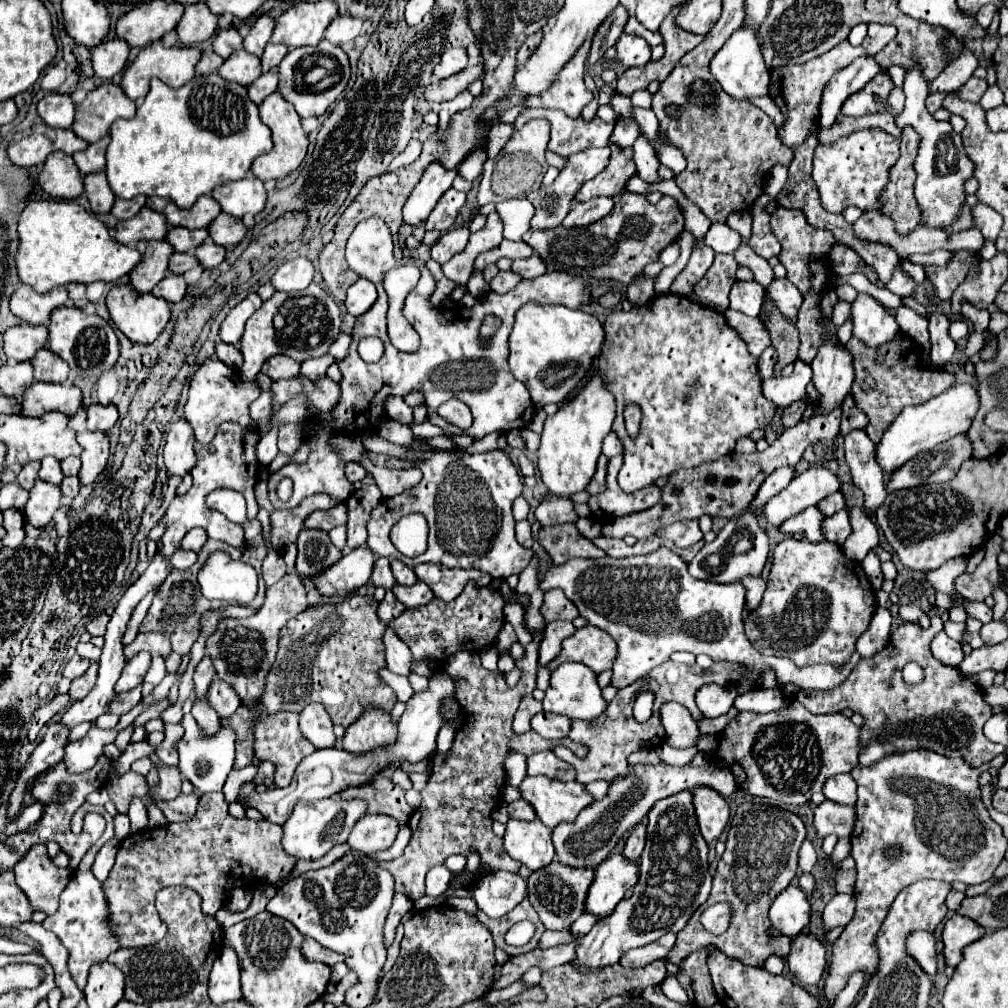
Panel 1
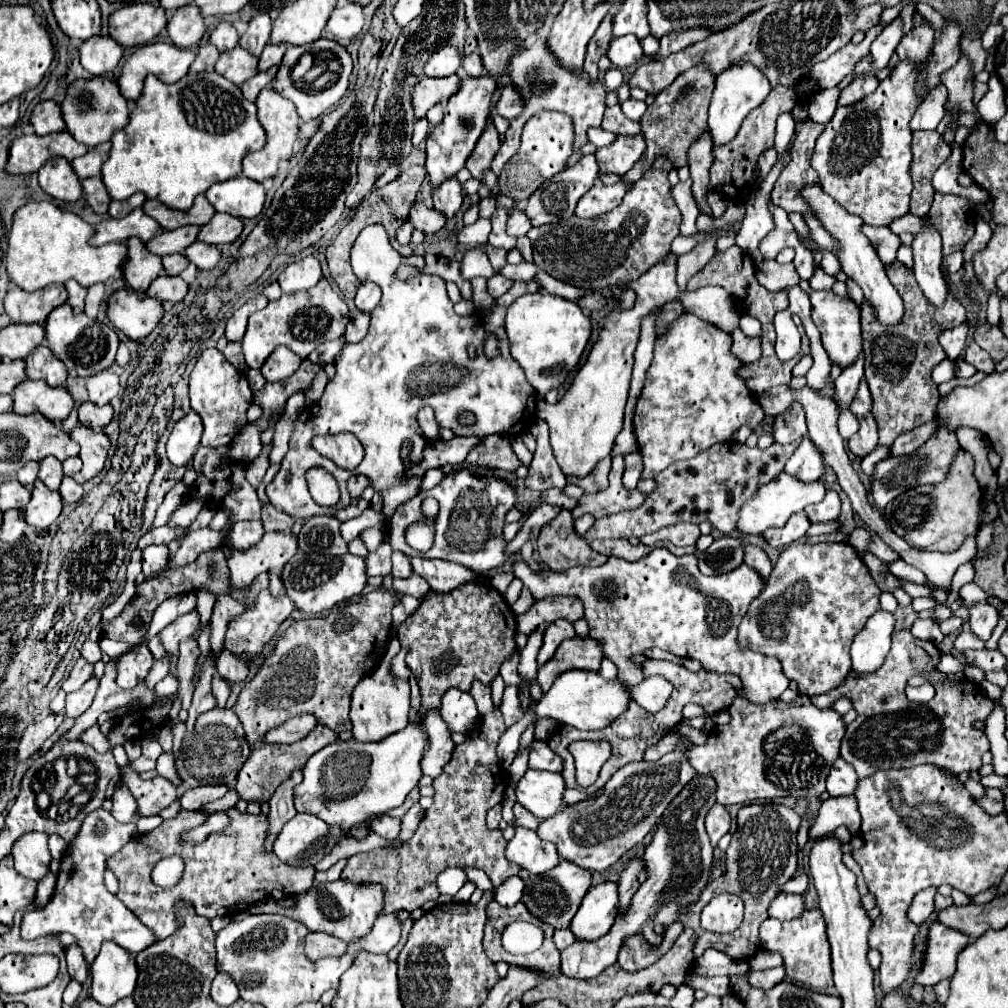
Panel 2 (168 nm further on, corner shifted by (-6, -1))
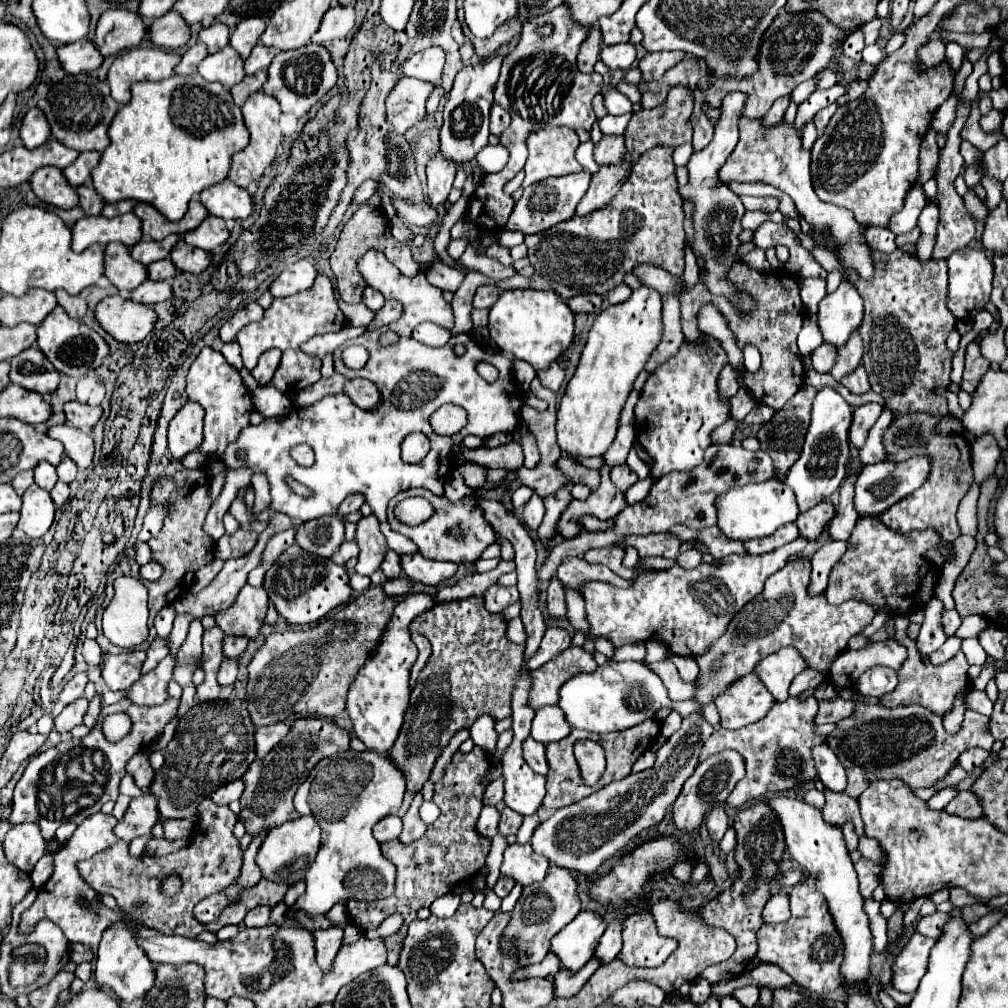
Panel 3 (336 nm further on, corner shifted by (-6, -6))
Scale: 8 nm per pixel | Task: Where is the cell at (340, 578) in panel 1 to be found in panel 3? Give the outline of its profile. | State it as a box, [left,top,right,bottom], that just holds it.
[263,544,353,626]

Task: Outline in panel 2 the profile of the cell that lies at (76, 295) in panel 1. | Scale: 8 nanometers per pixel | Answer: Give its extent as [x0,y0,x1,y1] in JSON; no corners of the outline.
[65,281,87,313]

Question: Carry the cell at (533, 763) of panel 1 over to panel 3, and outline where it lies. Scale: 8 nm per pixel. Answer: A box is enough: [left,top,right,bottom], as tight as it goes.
[523,736,549,774]

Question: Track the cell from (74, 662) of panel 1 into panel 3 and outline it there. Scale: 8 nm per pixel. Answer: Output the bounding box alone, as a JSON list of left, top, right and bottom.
[59,672,87,704]

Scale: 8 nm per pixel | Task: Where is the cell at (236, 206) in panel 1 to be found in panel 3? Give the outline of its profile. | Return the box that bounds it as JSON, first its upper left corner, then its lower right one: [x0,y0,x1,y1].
[199,180,253,220]

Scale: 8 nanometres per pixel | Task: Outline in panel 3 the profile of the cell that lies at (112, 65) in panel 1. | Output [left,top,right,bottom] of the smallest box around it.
[57,40,103,74]

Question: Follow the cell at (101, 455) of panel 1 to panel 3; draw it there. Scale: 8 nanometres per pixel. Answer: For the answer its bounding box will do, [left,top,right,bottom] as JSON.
[47,424,95,470]

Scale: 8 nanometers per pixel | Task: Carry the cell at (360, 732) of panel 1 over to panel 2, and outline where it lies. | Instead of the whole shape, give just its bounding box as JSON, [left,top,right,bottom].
[351,635,411,741]

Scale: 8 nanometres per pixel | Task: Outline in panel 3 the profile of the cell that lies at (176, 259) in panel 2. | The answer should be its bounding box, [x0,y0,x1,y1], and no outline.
[147,258,177,280]

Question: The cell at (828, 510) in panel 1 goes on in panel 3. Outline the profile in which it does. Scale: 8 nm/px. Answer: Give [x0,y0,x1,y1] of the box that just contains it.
[797,500,835,540]

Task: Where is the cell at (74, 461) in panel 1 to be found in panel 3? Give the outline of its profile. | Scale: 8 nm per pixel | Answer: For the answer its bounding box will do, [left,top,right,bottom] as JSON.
[57,456,77,484]

